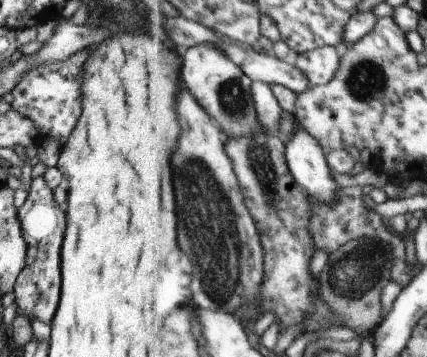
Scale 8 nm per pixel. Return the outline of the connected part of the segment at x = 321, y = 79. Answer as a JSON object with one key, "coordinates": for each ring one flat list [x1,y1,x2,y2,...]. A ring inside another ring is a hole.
{"coordinates":[[333,46,317,47,302,53,295,65,308,75,312,86,328,84,340,70,342,52]]}

